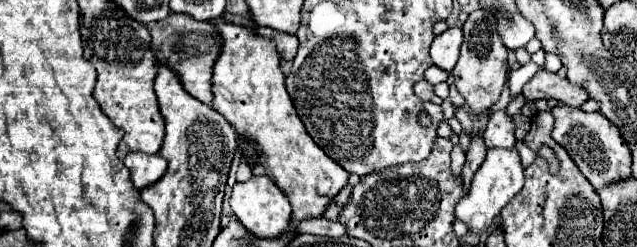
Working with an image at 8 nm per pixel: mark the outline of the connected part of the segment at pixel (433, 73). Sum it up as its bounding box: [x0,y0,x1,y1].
[425,65,447,85]

